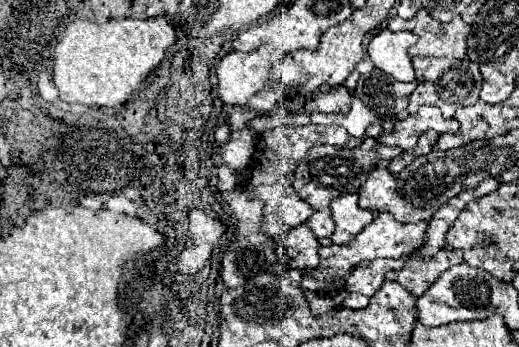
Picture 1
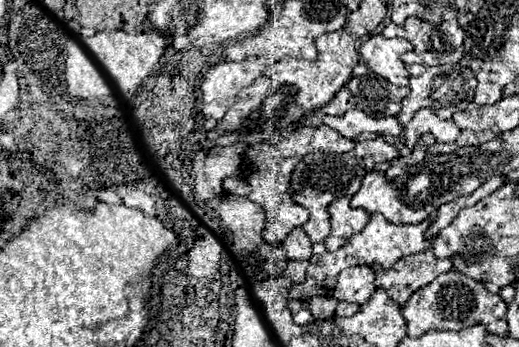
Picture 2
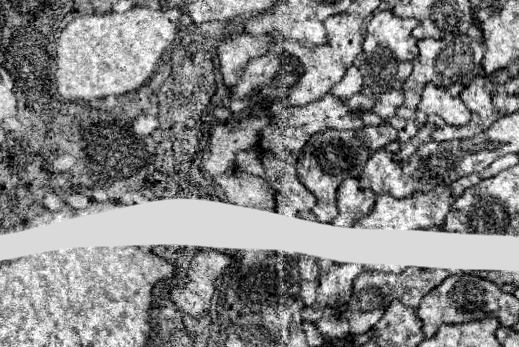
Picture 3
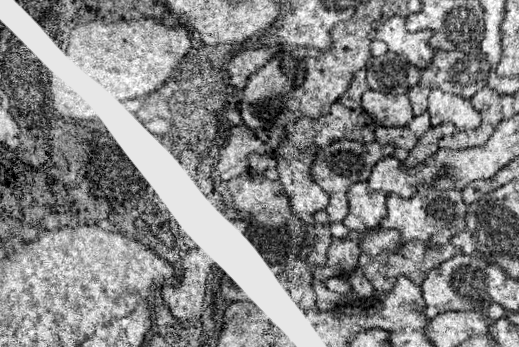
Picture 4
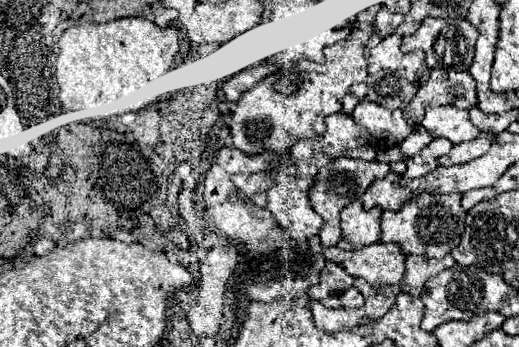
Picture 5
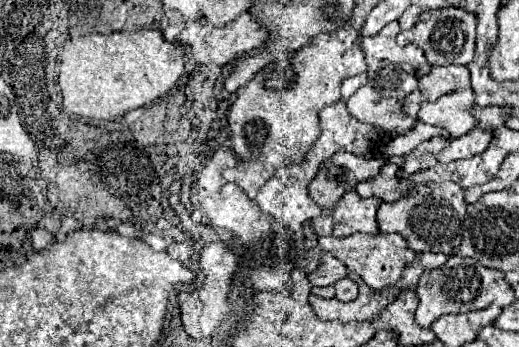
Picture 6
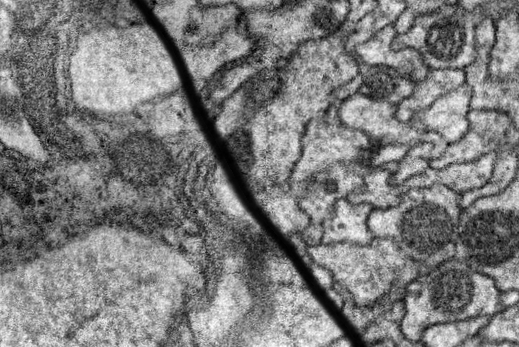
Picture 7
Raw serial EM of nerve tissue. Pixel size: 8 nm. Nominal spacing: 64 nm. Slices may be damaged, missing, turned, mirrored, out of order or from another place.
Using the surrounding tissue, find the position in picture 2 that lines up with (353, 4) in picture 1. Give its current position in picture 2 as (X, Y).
(347, 9)

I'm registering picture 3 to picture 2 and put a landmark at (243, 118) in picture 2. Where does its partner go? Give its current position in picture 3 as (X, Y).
(257, 90)

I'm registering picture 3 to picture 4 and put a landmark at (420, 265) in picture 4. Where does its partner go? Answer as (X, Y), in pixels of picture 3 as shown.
(414, 287)

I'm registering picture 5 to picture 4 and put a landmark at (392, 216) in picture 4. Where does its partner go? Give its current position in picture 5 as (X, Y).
(387, 235)

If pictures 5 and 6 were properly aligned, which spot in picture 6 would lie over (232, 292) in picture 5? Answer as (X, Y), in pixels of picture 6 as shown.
(228, 282)

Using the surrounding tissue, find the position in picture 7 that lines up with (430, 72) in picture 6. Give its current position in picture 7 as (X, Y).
(425, 76)

